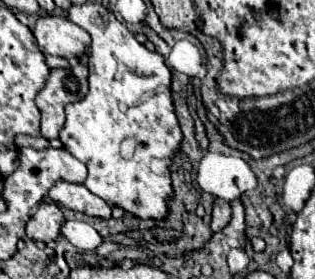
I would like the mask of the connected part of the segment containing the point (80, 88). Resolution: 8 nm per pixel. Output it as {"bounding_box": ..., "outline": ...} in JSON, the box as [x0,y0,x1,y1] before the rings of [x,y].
{"bounding_box":[35,65,89,139],"outline":[[[75,65],[67,69],[53,69],[45,87],[39,91],[35,103],[41,111],[41,135],[57,139],[65,125],[65,105],[81,101],[89,91],[89,69]]]}

